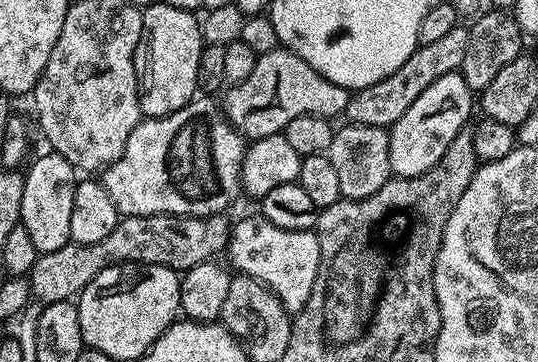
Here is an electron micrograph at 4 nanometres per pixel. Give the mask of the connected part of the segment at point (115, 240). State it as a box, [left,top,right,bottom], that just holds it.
[27,215,231,305]

